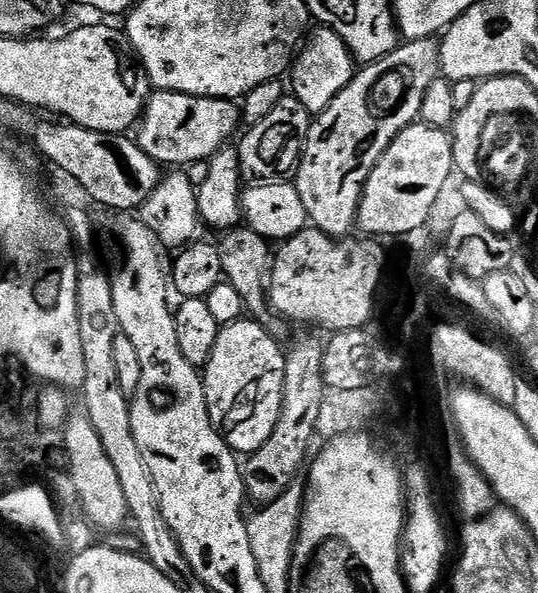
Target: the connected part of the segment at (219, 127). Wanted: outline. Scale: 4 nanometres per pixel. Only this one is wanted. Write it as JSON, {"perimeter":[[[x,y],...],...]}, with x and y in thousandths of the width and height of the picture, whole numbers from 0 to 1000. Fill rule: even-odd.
{"perimeter":[[[292,152],[270,175],[251,234],[255,245],[294,278],[349,280],[372,270],[387,273],[409,250],[431,238],[426,234],[433,228],[442,228],[441,209],[448,207],[442,177],[431,169]]]}

